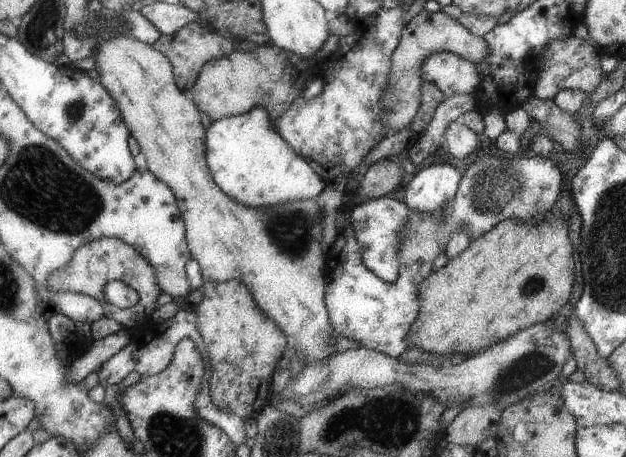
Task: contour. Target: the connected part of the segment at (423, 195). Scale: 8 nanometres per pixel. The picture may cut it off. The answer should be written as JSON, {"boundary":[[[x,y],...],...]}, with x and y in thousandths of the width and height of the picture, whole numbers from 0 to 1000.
{"boundary":[[[712,350],[687,357],[661,376],[636,431],[658,462],[700,466],[700,455],[725,438],[735,387],[733,368]]]}

